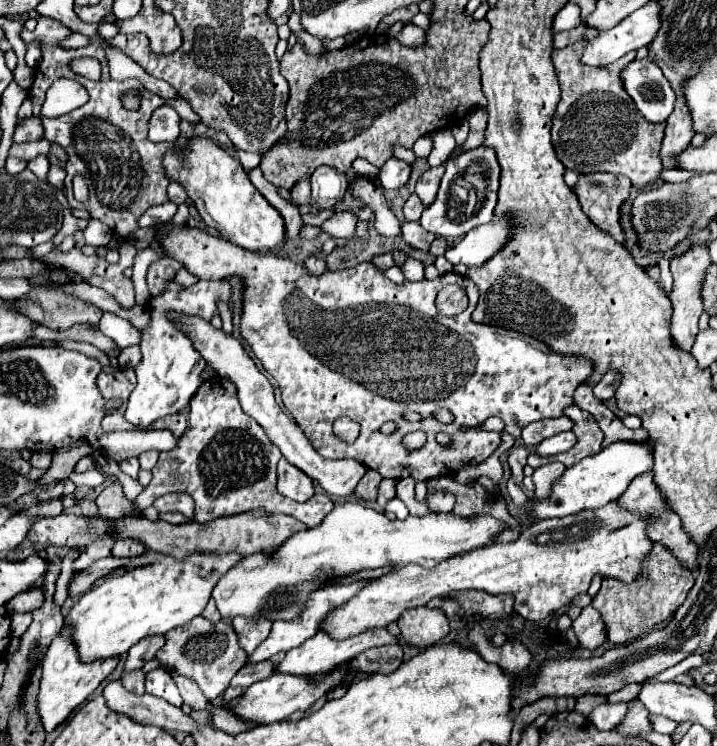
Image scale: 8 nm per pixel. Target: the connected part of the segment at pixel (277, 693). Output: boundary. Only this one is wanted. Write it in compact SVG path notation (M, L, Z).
M342 663L336 671L332 671L332 675L324 675L324 679L304 679L302 675L284 675L284 673L274 673L272 677L254 683L252 687L248 687L240 699L232 699L230 705L234 709L234 713L242 719L252 719L260 725L264 723L276 723L276 721L284 721L288 715L292 715L294 711L304 711L308 709L314 701L318 701L320 697L324 697L330 689L334 689L336 685L342 683L342 679L348 677L348 663Z

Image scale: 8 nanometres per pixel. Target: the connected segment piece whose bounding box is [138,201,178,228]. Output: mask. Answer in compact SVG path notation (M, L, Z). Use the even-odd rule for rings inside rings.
M167 201L163 205L150 207L140 218L139 227L153 227L156 223L162 223L164 221L172 220L173 216L177 212L178 206L172 202Z

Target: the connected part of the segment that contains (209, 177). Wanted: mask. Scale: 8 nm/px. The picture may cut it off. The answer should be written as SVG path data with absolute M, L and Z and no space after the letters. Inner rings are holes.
M192 139L186 143L186 149L188 155L176 145L176 153L166 155L166 177L186 187L188 197L196 203L196 209L208 227L216 229L222 239L246 251L270 251L286 241L282 215L250 183L246 171L234 157L210 139Z

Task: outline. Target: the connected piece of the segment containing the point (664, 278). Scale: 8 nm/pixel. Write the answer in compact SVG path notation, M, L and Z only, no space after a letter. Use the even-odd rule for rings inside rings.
M665 258L660 259L658 262L660 269L660 281L664 292L668 295L672 289L673 277L669 269L669 261Z

